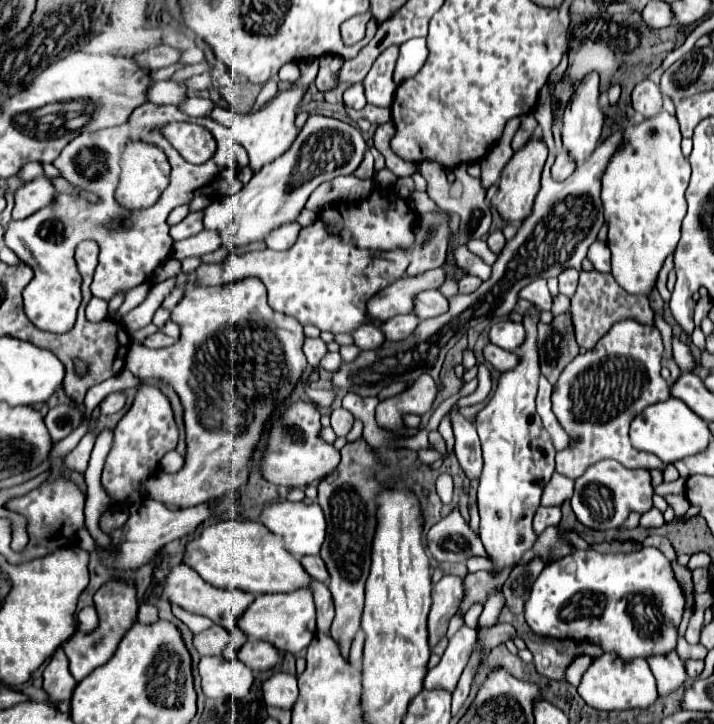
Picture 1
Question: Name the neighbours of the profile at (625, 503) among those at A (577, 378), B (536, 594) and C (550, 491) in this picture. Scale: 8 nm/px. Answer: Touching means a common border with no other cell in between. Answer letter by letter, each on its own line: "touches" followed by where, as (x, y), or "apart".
A: touches (613, 460)
B: apart
C: touches (573, 490)

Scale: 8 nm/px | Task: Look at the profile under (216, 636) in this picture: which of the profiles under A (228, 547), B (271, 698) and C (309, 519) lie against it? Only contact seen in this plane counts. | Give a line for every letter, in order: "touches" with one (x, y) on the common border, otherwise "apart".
A: apart
B: apart
C: apart

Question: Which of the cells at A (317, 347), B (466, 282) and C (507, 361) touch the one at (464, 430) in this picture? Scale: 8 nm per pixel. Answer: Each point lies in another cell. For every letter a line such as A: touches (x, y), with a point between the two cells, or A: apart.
A: apart
B: apart
C: apart

